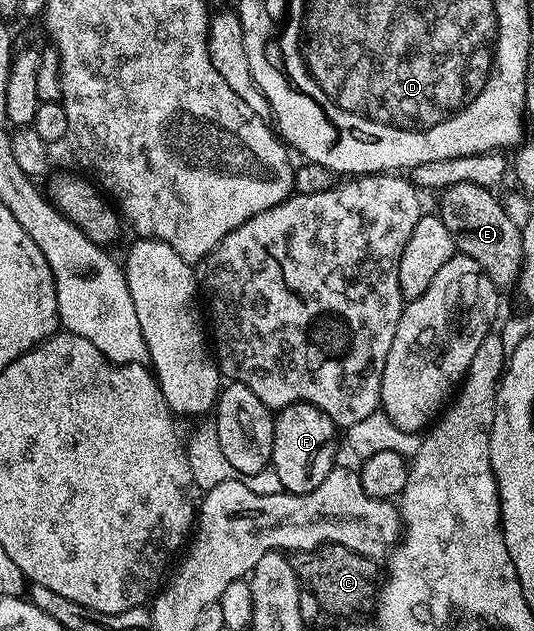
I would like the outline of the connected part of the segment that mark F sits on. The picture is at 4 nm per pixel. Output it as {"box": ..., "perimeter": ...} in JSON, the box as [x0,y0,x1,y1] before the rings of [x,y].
{"box":[270,403,337,495],"perimeter":[[[294,403],[278,408],[273,429],[273,453],[270,466],[281,477],[283,490],[291,495],[309,493],[329,477],[337,465],[335,459],[335,434],[337,428],[329,413],[317,409],[317,405]]]}

